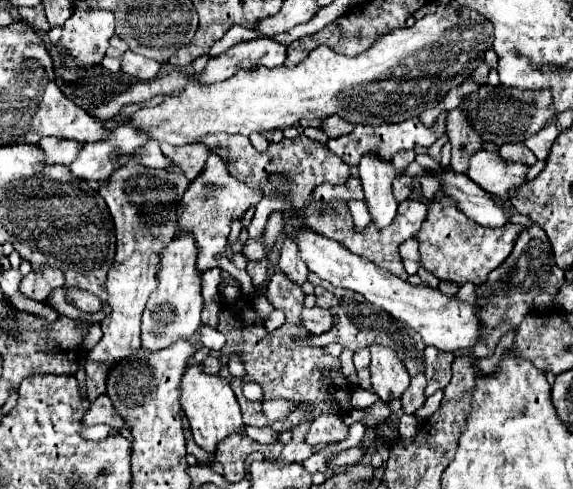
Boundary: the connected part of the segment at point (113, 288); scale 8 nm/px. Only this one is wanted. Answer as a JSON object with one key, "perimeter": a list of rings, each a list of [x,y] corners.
{"perimeter":[[[128,163],[128,167],[120,167],[120,171],[110,175],[108,187],[98,189],[114,221],[116,255],[106,279],[106,303],[112,311],[100,323],[104,331],[102,339],[86,357],[87,395],[91,402],[106,394],[108,367],[140,347],[140,317],[148,295],[156,289],[156,255],[160,255],[164,243],[176,235],[178,207],[188,183],[190,181],[182,171],[148,171],[140,163]]]}

